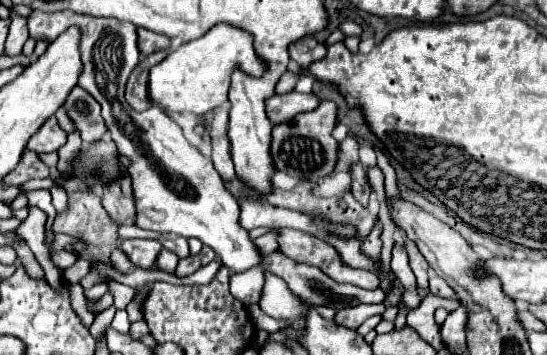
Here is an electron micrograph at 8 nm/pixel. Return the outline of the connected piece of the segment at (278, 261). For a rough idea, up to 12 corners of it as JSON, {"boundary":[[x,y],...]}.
{"boundary":[[269,255],[269,269],[287,281],[303,303],[337,311],[383,303],[381,289],[335,285],[323,271]]}

